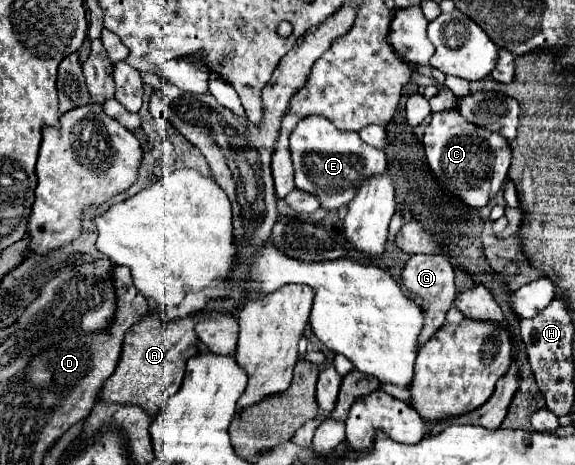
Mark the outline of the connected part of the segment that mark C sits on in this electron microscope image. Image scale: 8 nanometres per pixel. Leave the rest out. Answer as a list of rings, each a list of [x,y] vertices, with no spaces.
[[[457,109],[433,113],[423,135],[425,155],[433,175],[445,189],[455,193],[469,207],[485,207],[507,179],[511,165],[511,149],[505,137],[489,129],[479,129],[467,123]]]

